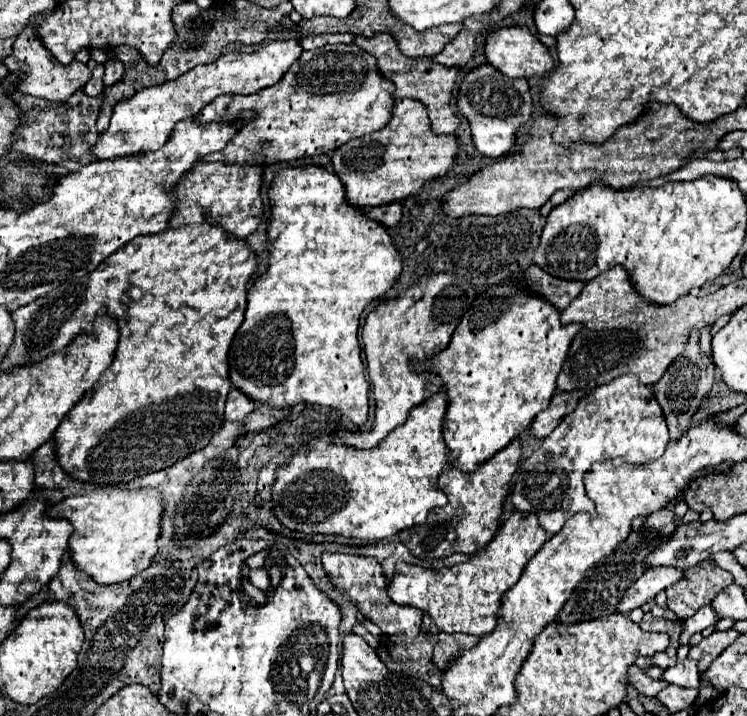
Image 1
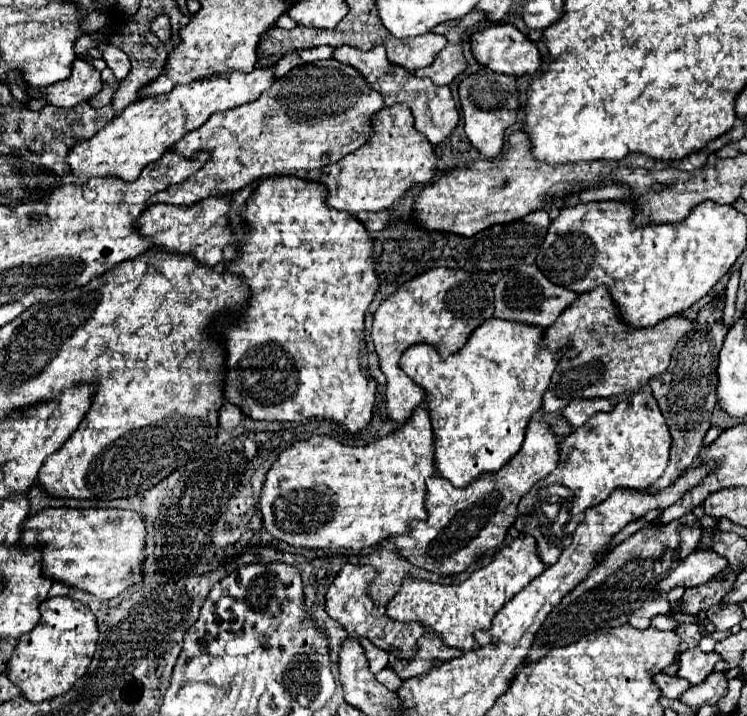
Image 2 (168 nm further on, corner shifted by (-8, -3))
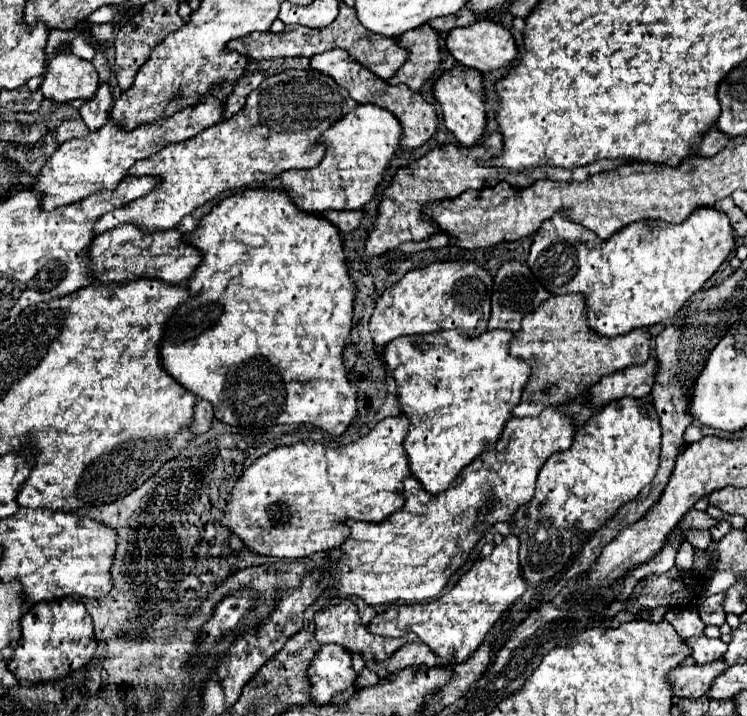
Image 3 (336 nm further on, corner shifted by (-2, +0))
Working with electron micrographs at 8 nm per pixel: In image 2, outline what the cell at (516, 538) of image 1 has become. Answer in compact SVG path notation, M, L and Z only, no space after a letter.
M520 535L508 547L502 547L486 567L474 571L464 583L458 585L440 585L406 575L400 591L386 605L386 615L396 621L420 621L426 627L432 627L450 647L466 651L476 649L478 643L474 639L474 631L488 629L504 603L508 603L544 571L544 563L536 549L536 539L532 535Z

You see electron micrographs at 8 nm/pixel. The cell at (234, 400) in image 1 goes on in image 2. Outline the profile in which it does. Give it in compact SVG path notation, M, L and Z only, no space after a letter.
M224 403L222 405L222 411L220 411L220 425L222 429L232 429L232 427L238 427L244 419L244 413L240 407L234 407L234 403Z

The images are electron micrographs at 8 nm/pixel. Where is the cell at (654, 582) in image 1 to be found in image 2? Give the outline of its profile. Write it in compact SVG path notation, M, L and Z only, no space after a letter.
M712 549L696 551L696 553L688 555L684 559L684 563L680 563L680 567L676 567L666 579L662 579L658 583L654 595L656 597L658 595L666 595L676 585L698 587L698 585L706 583L708 579L712 579L716 573L720 573L726 563L728 561L724 557L720 557L720 555L716 555Z

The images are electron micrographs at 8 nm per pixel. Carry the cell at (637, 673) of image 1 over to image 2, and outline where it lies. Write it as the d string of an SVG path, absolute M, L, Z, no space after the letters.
M658 673L652 677L652 681L658 685L658 689L662 691L662 697L668 697L668 699L678 699L690 685L680 679L680 677L670 677L666 673Z

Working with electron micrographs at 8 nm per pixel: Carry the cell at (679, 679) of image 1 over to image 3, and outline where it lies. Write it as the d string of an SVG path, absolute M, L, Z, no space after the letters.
M706 636L692 638L692 640L688 640L688 644L692 648L692 656L694 656L696 664L710 664L714 660L720 660L728 648L722 640L714 640L714 638L706 638Z

